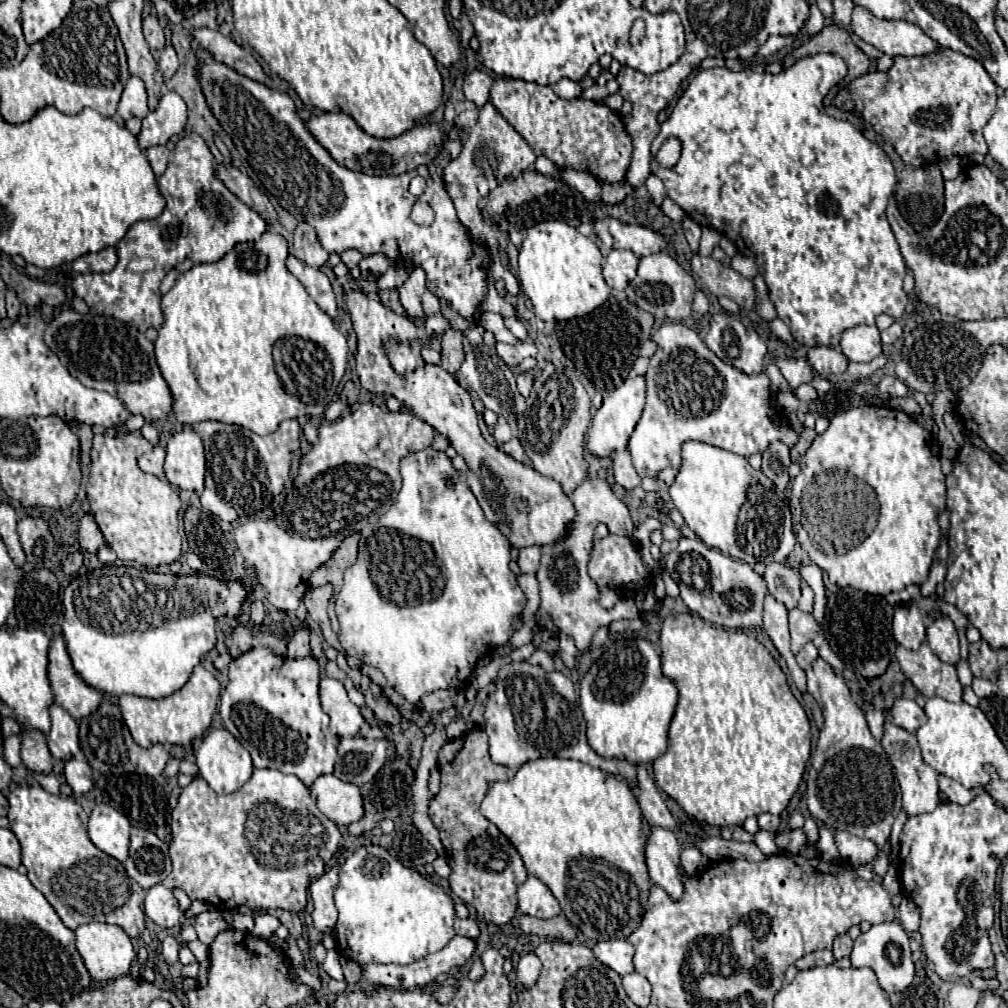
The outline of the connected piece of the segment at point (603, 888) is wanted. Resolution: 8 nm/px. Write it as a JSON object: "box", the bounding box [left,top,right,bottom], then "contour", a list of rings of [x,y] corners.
{"box":[481,758,651,938],"contour":[[[539,758],[523,764],[513,780],[491,784],[481,812],[511,840],[525,862],[527,874],[539,878],[553,892],[567,920],[587,938],[627,938],[639,928],[651,888],[645,864],[645,844],[651,828],[627,782],[577,760]]]}

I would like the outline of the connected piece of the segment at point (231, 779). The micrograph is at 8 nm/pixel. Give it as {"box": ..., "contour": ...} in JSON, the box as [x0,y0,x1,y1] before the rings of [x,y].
{"box":[197,728,253,794],"contour":[[[225,728],[219,730],[211,730],[199,750],[197,750],[197,766],[199,766],[199,774],[201,778],[205,778],[205,782],[217,792],[217,794],[231,794],[237,792],[253,774],[253,764],[251,764],[251,756],[249,752],[241,746],[241,742]]]}

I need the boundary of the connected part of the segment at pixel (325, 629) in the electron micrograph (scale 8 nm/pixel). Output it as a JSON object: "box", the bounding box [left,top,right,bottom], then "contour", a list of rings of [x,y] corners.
{"box":[303,584,343,652],"contour":[[[325,584],[321,588],[309,588],[303,596],[303,602],[311,614],[311,618],[321,626],[321,632],[325,636],[325,642],[329,646],[333,646],[335,650],[343,652],[341,648],[341,642],[337,638],[337,634],[333,632],[331,628],[331,622],[329,622],[329,616],[327,616],[327,606],[329,606],[329,600],[333,596],[333,586],[331,584]]]}

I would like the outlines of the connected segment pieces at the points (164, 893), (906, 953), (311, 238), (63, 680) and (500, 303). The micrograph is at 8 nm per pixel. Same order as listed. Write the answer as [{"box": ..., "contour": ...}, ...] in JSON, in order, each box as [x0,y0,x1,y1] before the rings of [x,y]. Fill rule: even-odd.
[{"box":[145,884,183,928],"contour":[[[157,884],[157,886],[147,890],[145,912],[157,926],[163,926],[163,928],[177,926],[181,916],[183,916],[183,912],[179,910],[177,898],[163,884]]]},{"box":[851,922,915,992],"contour":[[[883,922],[871,926],[869,932],[861,932],[853,944],[851,952],[851,966],[869,966],[879,978],[879,984],[885,992],[901,992],[905,990],[915,976],[915,964],[911,960],[911,948],[909,948],[909,936],[901,928],[899,922]]]},{"box":[293,222,329,268],"contour":[[[299,222],[299,226],[293,232],[293,256],[313,268],[321,268],[327,262],[329,252],[321,248],[313,228],[305,222]]]},{"box":[49,634,103,720],"contour":[[[61,634],[53,636],[49,650],[49,680],[55,694],[55,704],[65,708],[75,720],[95,712],[103,700],[103,692],[85,684],[73,668]]]},{"box":[481,281,517,318],"contour":[[[493,281],[488,282],[488,291],[483,302],[481,303],[483,310],[488,310],[493,313],[505,316],[505,318],[517,318],[517,310],[515,306],[507,303],[495,289]],[[513,315],[513,316],[511,316]]]}]

